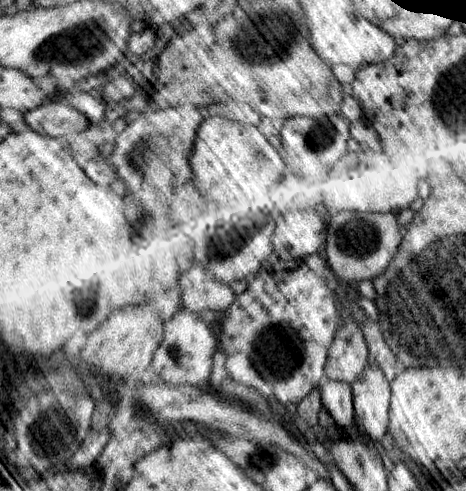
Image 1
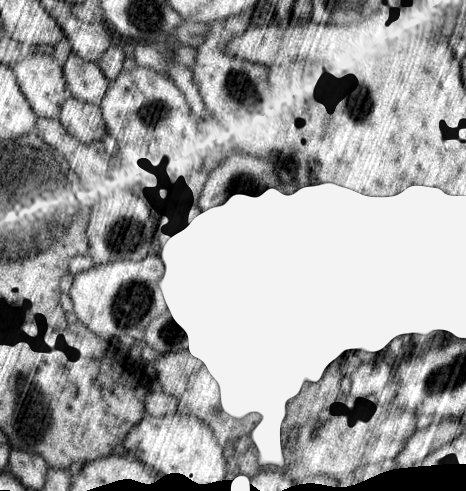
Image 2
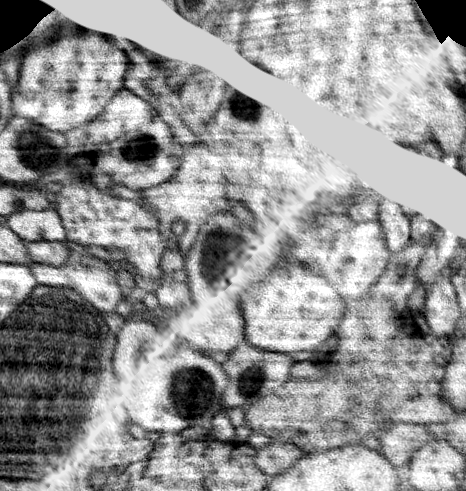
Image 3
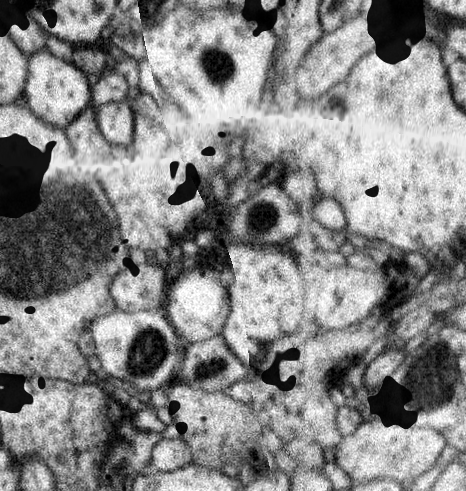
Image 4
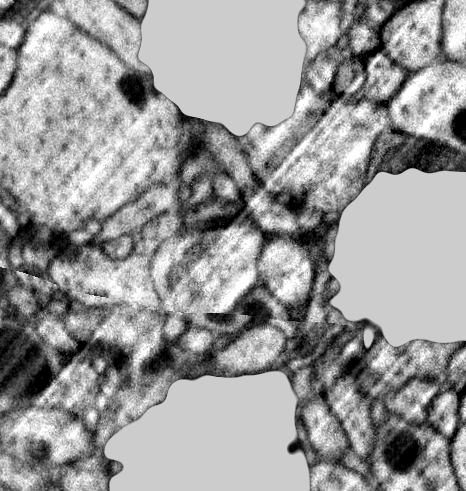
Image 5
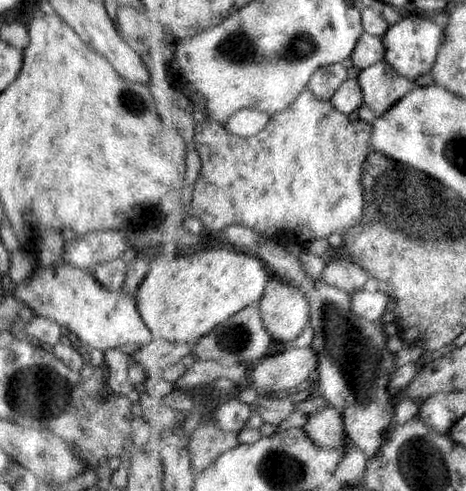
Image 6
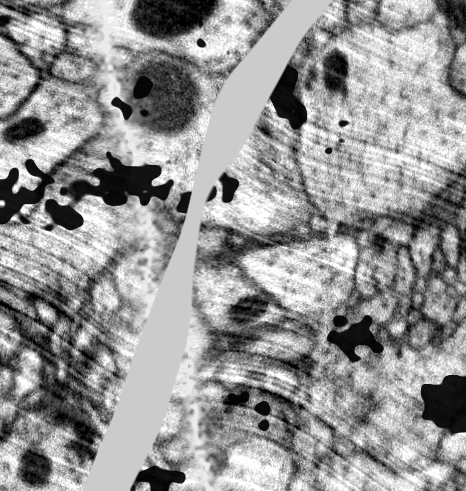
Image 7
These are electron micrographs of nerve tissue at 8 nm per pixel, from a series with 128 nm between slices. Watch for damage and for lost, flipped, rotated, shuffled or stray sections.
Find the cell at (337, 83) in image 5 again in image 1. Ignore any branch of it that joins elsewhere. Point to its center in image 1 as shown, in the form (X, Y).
(337, 397)

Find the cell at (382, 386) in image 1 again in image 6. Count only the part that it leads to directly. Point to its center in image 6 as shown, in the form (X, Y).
(409, 48)

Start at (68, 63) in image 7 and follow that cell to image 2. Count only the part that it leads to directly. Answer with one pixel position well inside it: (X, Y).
(85, 123)

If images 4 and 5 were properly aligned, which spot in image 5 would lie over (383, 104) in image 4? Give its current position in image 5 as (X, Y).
(77, 94)

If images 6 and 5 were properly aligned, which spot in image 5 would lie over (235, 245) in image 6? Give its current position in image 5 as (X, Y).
(239, 215)

